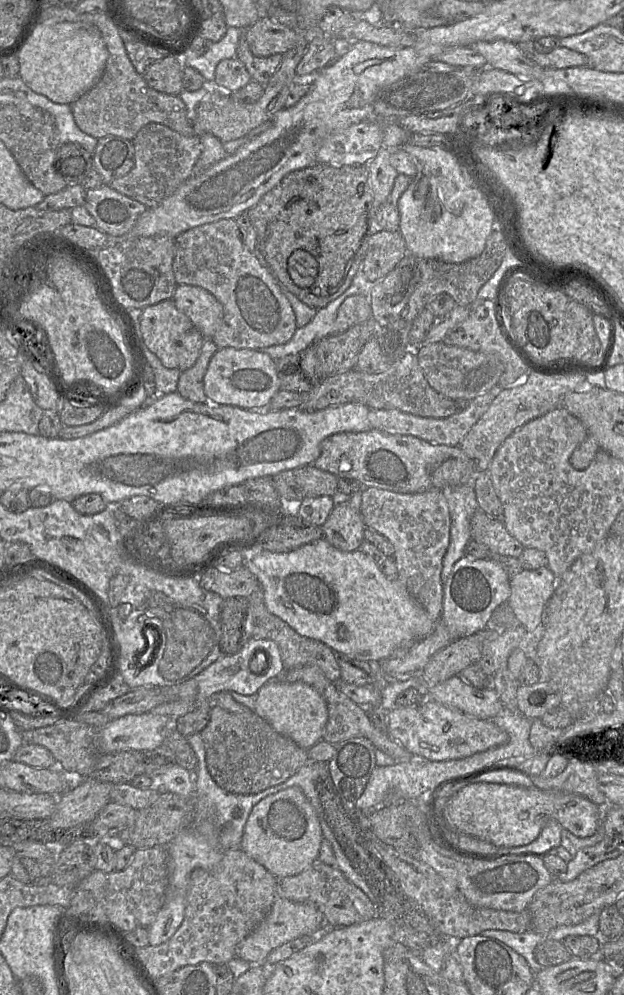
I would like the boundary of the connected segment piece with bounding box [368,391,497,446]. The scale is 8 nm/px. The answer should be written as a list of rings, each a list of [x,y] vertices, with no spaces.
[[[490,391],[484,395],[478,396],[470,400],[467,409],[457,412],[447,418],[420,417],[404,413],[397,409],[370,409],[368,419],[372,426],[372,430],[378,430],[391,435],[415,436],[431,444],[459,446],[474,424],[488,410],[496,394],[496,391]]]

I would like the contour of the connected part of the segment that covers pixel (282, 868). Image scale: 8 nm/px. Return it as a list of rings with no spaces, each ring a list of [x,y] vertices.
[[[290,787],[257,803],[245,824],[240,849],[275,877],[294,876],[318,860],[323,835],[318,815],[302,790]]]

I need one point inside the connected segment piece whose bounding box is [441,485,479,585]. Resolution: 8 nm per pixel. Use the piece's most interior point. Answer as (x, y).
(462, 503)

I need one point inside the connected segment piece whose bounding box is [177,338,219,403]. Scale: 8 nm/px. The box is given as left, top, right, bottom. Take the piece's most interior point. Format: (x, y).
(190, 386)

